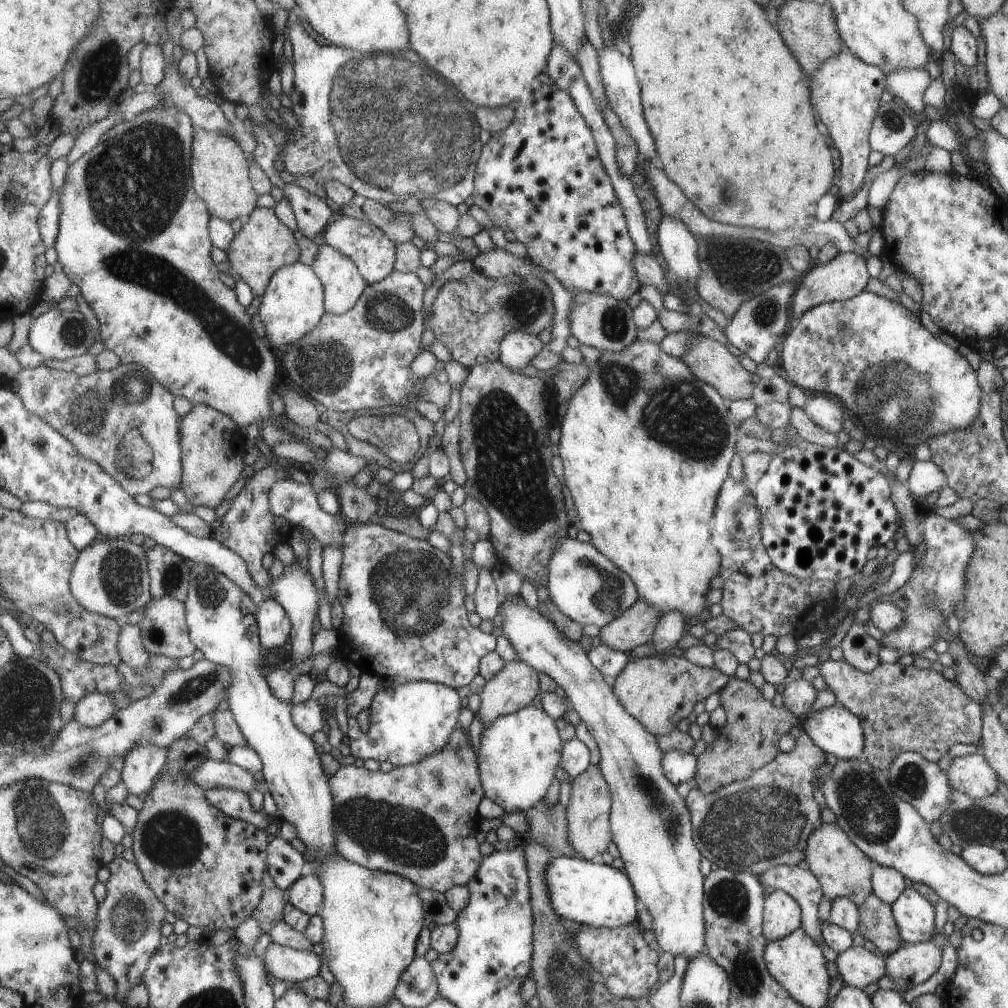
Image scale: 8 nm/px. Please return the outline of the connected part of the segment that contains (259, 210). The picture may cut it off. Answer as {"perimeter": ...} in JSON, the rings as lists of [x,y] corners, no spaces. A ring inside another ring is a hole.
{"perimeter":[[[256,207],[255,211],[249,218],[244,221],[243,228],[237,232],[235,240],[233,240],[229,250],[226,250],[229,264],[239,274],[240,278],[249,285],[254,296],[263,297],[267,288],[270,287],[271,278],[275,276],[275,272],[279,272],[281,268],[299,262],[299,254],[301,254],[301,246],[299,246],[298,237],[295,232],[291,232],[290,226],[279,220],[279,216],[275,214],[273,208]]]}

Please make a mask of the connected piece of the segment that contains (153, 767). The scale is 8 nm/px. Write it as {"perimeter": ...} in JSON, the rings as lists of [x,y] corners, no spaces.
{"perimeter":[[[153,744],[135,746],[125,756],[121,771],[126,790],[144,799],[154,788],[157,776],[167,764],[168,755],[168,748],[159,748]]]}

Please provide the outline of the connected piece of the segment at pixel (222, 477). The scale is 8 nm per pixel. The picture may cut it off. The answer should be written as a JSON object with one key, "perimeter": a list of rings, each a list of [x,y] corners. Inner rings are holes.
{"perimeter":[[[195,404],[187,416],[181,418],[183,467],[182,490],[188,501],[194,506],[205,506],[215,509],[229,488],[249,469],[245,464],[245,445],[240,427],[231,416],[207,406]]]}

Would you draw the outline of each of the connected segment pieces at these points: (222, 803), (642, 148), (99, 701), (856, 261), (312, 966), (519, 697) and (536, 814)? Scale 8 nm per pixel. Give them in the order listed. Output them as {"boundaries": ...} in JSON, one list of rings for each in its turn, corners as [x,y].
{"boundaries":[[[[213,788],[207,791],[207,799],[230,818],[255,824],[261,829],[269,828],[272,821],[279,821],[279,818],[274,818],[271,814],[268,816],[265,808],[255,812],[251,796],[232,788]]],[[[603,44],[599,56],[597,56],[597,64],[601,84],[603,84],[603,90],[605,90],[604,94],[609,98],[611,110],[619,116],[621,126],[635,138],[637,148],[639,148],[638,157],[641,160],[647,158],[647,160],[657,162],[653,138],[643,119],[642,107],[640,106],[640,88],[629,56],[624,56],[617,51],[613,44],[610,47]]],[[[93,692],[76,703],[75,717],[80,724],[95,728],[95,726],[101,726],[103,722],[107,722],[111,716],[116,714],[117,710],[117,706],[109,694]]],[[[857,252],[838,253],[829,262],[824,264],[813,263],[809,270],[799,278],[798,291],[795,292],[794,300],[791,300],[791,322],[798,320],[803,312],[816,305],[851,299],[861,290],[865,290],[865,284],[869,280],[865,270],[865,260]]],[[[272,942],[262,955],[266,970],[288,986],[318,976],[321,972],[321,964],[323,964],[321,958],[312,950],[283,947],[281,944]]],[[[524,661],[509,662],[499,675],[486,682],[479,694],[481,702],[476,715],[482,723],[482,732],[501,716],[533,705],[537,694],[540,694],[539,674],[535,668]]],[[[543,798],[534,808],[522,813],[531,828],[529,835],[532,839],[551,850],[563,852],[563,856],[574,855],[567,842],[564,806],[559,802],[549,806],[547,798]]]]}

